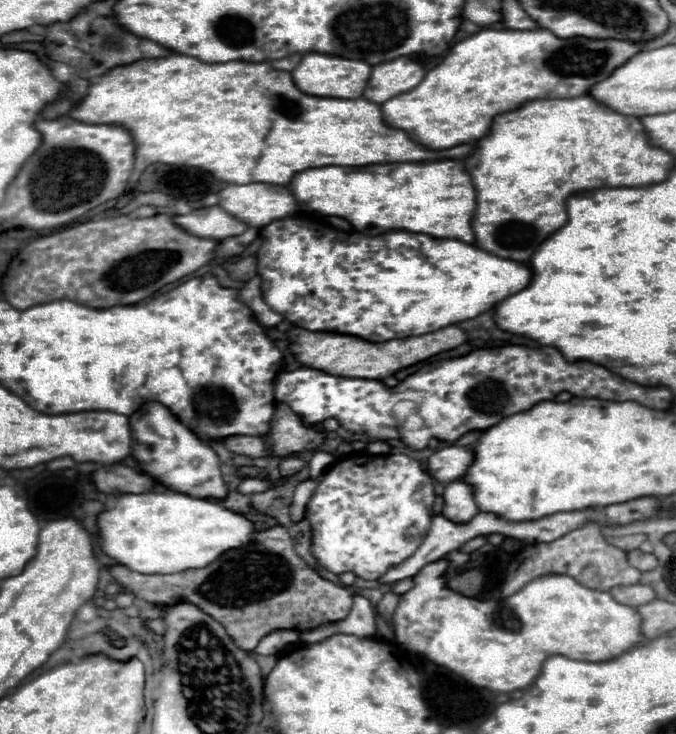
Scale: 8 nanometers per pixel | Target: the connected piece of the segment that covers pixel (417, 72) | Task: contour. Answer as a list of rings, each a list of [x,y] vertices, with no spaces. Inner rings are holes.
[[[400,56],[390,62],[376,64],[372,68],[372,76],[366,84],[364,98],[382,104],[406,90],[418,86],[424,78],[424,68],[408,56]]]

